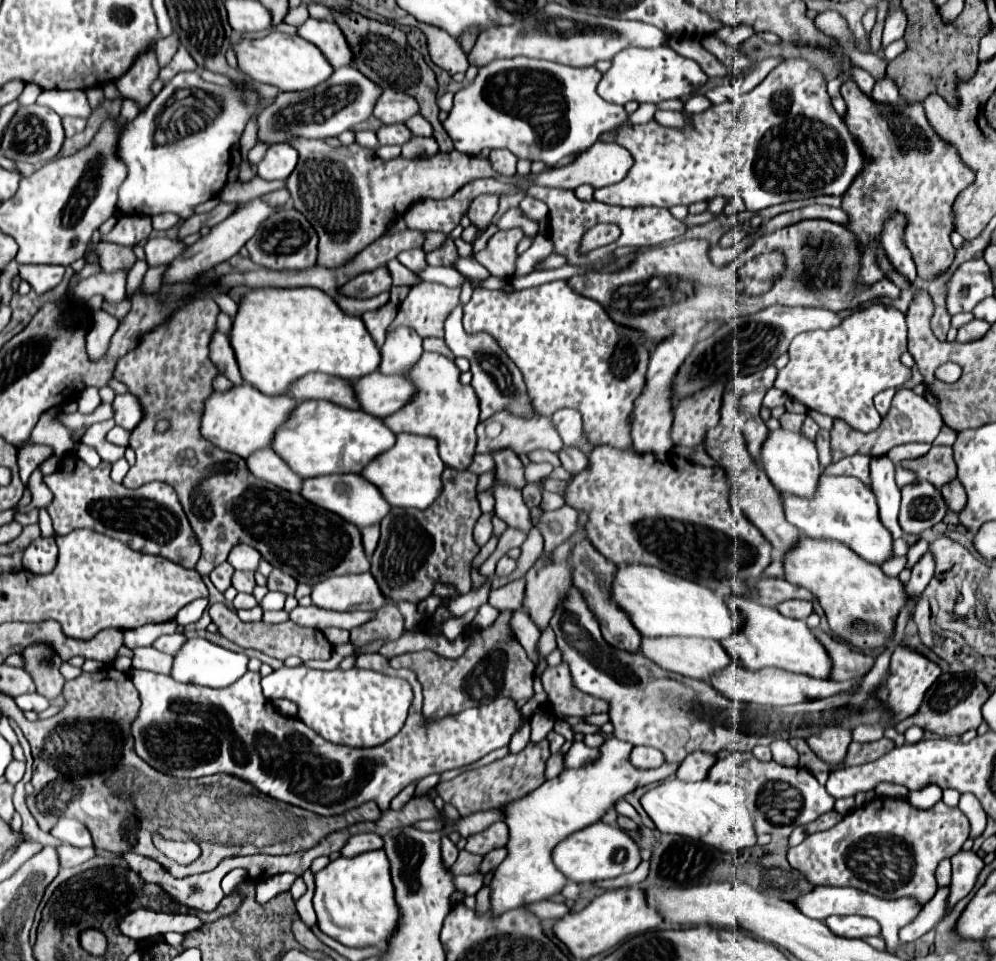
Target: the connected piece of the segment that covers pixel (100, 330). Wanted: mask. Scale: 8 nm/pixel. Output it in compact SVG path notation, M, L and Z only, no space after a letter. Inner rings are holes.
M99 309L99 311L93 313L93 327L87 335L87 351L89 351L89 357L93 361L97 361L105 355L109 339L115 333L117 325L119 325L119 319L109 315L107 311Z

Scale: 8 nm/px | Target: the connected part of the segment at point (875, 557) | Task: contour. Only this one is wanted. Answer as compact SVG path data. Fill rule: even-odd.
M821 475L813 499L781 493L787 521L793 523L803 535L811 539L831 539L847 545L865 561L883 565L893 557L893 535L879 519L877 497L869 485L855 477Z

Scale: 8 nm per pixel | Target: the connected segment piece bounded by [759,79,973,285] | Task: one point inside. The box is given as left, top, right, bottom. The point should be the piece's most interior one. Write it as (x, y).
(913, 171)

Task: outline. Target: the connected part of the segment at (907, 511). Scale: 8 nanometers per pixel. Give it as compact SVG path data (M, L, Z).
M917 481L901 487L901 495L903 499L901 499L901 511L899 511L899 525L907 535L921 535L925 529L931 529L935 523L939 523L947 511L947 505L941 493L927 481Z

